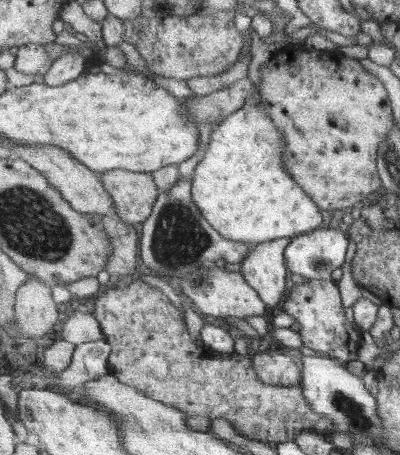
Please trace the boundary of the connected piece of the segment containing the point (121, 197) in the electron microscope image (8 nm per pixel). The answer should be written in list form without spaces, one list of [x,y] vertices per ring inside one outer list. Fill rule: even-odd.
[[[118,169],[102,173],[101,178],[112,195],[117,216],[127,225],[143,224],[150,218],[160,193],[153,173]]]

